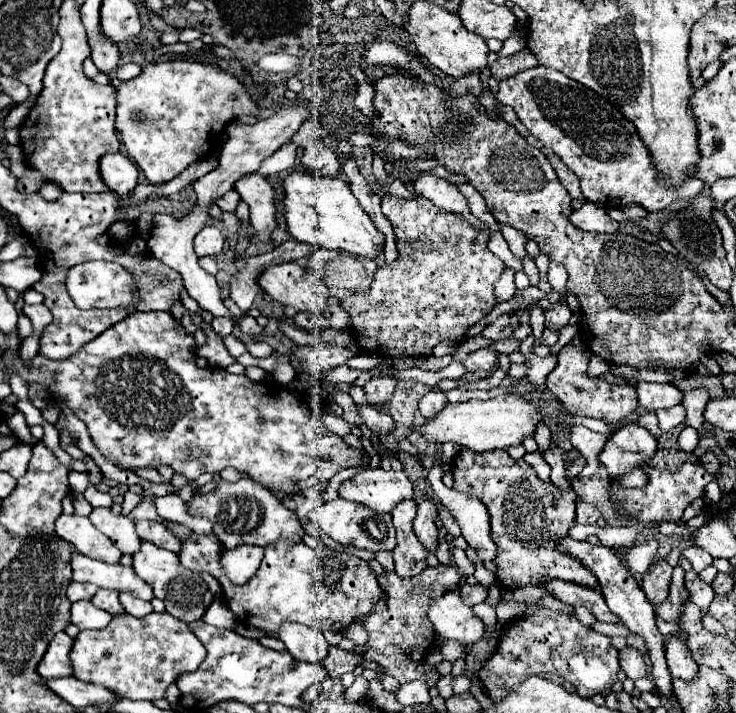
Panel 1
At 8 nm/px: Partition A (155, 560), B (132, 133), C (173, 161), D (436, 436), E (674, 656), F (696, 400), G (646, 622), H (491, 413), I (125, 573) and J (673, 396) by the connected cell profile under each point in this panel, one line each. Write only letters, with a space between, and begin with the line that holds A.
A
B C
D H
E
F
G
I
J

